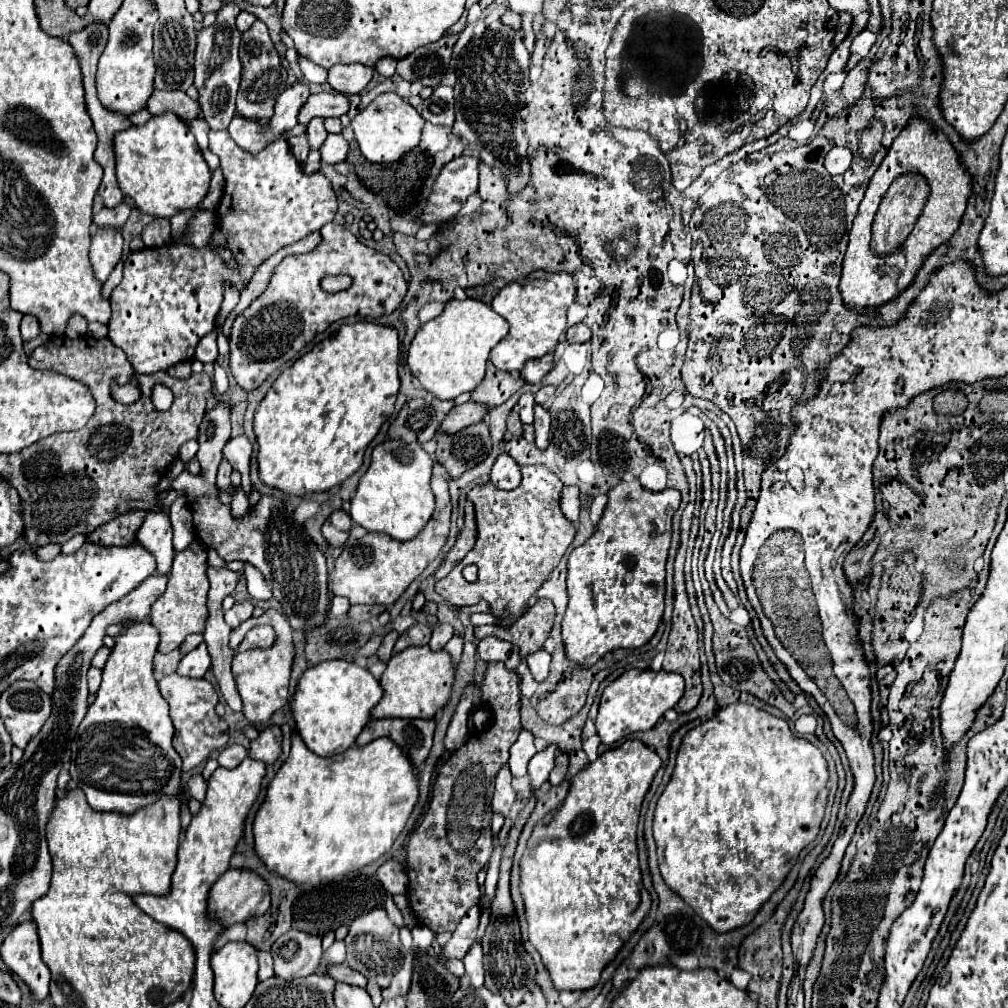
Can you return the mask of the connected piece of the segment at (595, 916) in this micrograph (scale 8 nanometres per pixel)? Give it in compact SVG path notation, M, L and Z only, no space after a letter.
M627 740L623 742L619 748L607 750L605 754L601 754L595 762L587 764L573 780L571 780L571 788L565 796L565 800L557 808L557 814L551 813L548 817L535 824L533 834L527 842L527 850L521 858L521 882L519 882L519 890L525 902L525 918L527 918L527 926L529 926L529 942L535 946L535 950L541 954L541 960L545 964L545 968L549 970L551 982L557 990L589 990L599 982L601 970L615 958L617 950L629 940L629 936L637 930L637 926L643 922L643 918L647 916L647 912L635 912L639 902L641 902L641 870L639 870L639 860L637 860L637 844L635 844L635 832L637 832L637 820L639 820L639 810L641 810L641 802L643 796L647 794L655 772L661 768L661 758L647 748L643 742L639 740Z

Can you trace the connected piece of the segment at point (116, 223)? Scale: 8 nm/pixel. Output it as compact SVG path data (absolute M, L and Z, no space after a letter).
M127 202L119 204L113 210L103 208L99 214L93 216L93 226L95 228L123 228L123 224L129 218L129 212L131 212L131 206Z

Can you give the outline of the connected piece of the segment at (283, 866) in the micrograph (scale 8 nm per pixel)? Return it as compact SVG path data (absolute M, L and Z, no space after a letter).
M295 734L291 754L269 782L265 802L255 814L255 854L269 872L279 874L293 884L317 886L321 882L329 882L351 870L359 870L389 852L403 830L417 796L417 774L413 772L405 752L393 740L379 738L367 746L351 746L347 752L321 758L301 742L299 734Z

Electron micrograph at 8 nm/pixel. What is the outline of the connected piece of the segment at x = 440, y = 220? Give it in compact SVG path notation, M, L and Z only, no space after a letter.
M459 156L445 164L433 190L429 194L427 206L423 208L425 224L447 224L455 220L467 198L477 192L479 158Z

